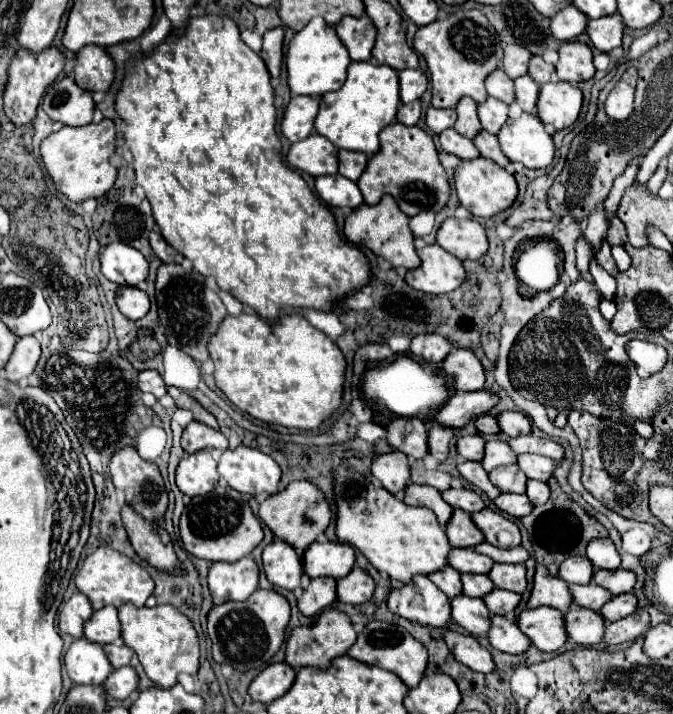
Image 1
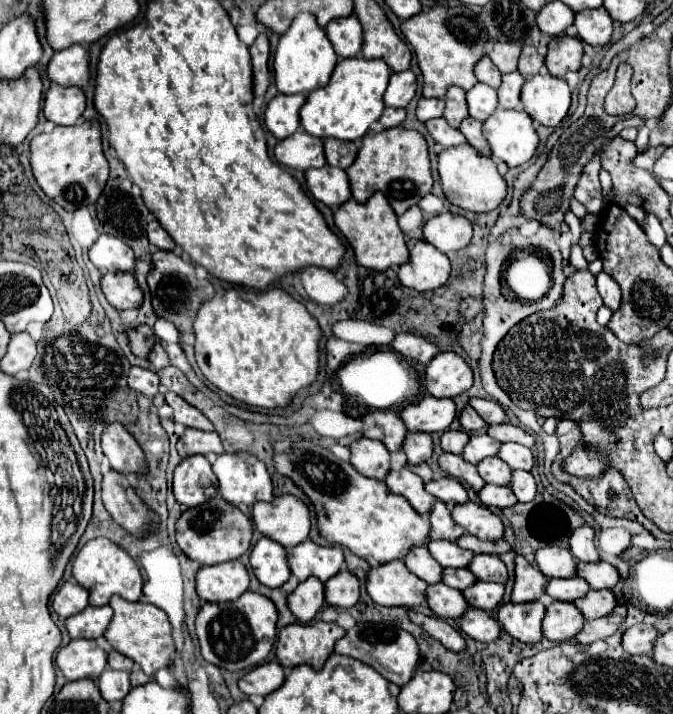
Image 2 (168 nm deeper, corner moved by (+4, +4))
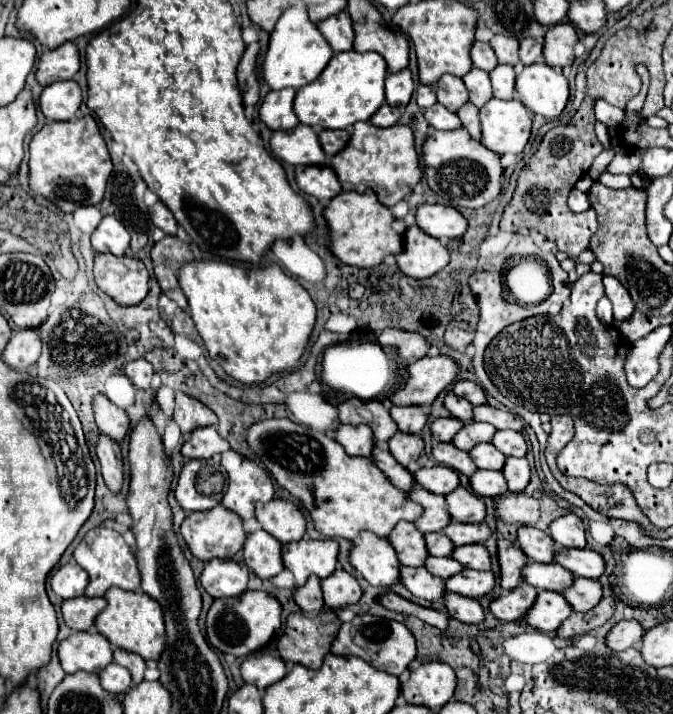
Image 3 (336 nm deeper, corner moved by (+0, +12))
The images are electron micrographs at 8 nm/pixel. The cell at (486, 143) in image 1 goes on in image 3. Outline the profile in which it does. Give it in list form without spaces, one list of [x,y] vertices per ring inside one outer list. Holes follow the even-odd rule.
[[[466,102],[458,112],[458,118],[460,118],[460,122],[462,122],[462,126],[470,132],[470,136],[474,138],[474,140],[480,140],[482,138],[482,134],[480,134],[480,120],[478,120],[478,108],[476,106],[472,106],[470,102]]]

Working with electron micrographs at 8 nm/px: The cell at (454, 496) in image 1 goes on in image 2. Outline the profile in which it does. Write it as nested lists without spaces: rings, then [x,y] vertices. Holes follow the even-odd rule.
[[[442,478],[442,480],[432,480],[426,484],[426,490],[436,496],[438,500],[442,500],[448,506],[456,506],[456,504],[464,504],[468,500],[466,488],[454,480],[454,478]],[[462,498],[462,500],[458,500]]]

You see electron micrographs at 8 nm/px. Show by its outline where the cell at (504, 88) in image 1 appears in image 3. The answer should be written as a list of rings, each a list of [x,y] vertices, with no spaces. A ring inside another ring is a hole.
[[[474,40],[472,48],[470,48],[470,58],[476,68],[486,70],[486,72],[492,72],[492,68],[496,68],[496,64],[498,64],[498,60],[492,52],[492,46],[488,42],[480,42],[480,40]]]

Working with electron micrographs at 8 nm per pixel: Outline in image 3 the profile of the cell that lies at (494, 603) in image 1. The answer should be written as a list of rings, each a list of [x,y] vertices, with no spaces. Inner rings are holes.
[[[462,570],[456,576],[450,576],[444,586],[450,592],[468,598],[480,598],[494,588],[494,574],[492,572],[478,572],[478,570]]]

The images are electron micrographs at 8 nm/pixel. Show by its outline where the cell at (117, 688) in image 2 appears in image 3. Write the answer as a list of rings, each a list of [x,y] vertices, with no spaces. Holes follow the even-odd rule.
[[[114,662],[108,664],[108,668],[104,668],[104,670],[100,672],[100,680],[102,680],[104,688],[106,688],[108,692],[112,692],[112,694],[126,692],[128,686],[130,686],[130,682],[132,682],[132,678],[128,676],[128,670],[122,668],[120,664],[114,664]]]

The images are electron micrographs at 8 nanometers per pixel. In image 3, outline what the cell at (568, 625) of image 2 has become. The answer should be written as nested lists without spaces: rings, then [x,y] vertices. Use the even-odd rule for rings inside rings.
[[[538,592],[536,602],[524,614],[528,626],[542,632],[556,632],[556,628],[572,614],[570,604],[556,592]]]

